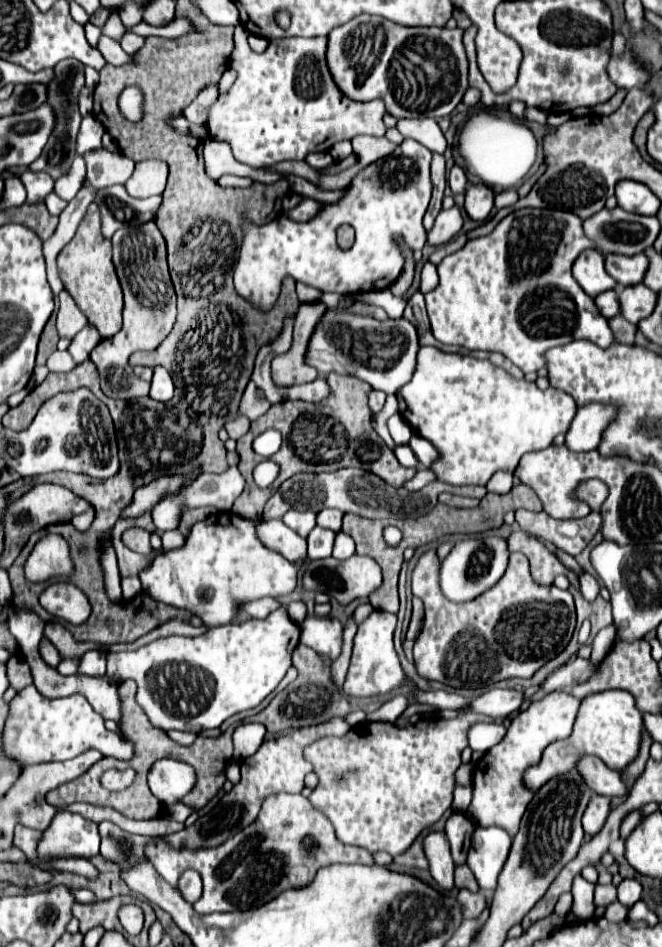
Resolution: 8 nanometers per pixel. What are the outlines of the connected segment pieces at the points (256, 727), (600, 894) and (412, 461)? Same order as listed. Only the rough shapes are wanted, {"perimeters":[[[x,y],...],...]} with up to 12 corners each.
{"perimeters":[[[239,724],[233,732],[235,752],[241,762],[255,754],[265,740],[265,726]],[[613,884],[595,890],[595,906],[609,906],[617,900]],[[397,446],[395,456],[403,466],[419,468],[417,456],[413,456],[411,448]]]}

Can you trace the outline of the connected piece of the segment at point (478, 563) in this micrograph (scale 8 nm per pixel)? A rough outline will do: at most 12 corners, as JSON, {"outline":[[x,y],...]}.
{"outline":[[501,536],[459,540],[441,566],[441,590],[467,602],[507,570]]}

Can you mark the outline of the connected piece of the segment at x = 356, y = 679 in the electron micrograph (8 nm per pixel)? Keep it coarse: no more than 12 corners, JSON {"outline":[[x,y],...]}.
{"outline":[[373,610],[355,634],[343,692],[389,694],[407,676],[397,614]]}

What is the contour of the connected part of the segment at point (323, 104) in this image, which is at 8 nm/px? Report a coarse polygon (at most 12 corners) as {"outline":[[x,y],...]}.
{"outline":[[235,26],[233,88],[209,134],[253,168],[383,136],[385,104],[345,98],[327,36],[257,54]]}

